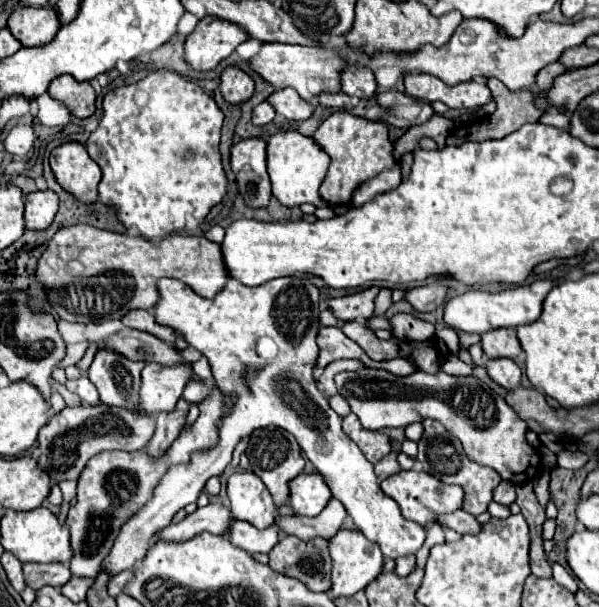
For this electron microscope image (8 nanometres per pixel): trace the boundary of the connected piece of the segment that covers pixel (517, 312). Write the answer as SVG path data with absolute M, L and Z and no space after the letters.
M535 280L529 286L507 288L501 292L485 292L485 290L469 290L461 296L455 296L445 302L445 322L447 326L463 332L485 334L497 328L517 328L523 324L531 324L539 320L543 310L543 300L549 290L557 286L557 280Z

